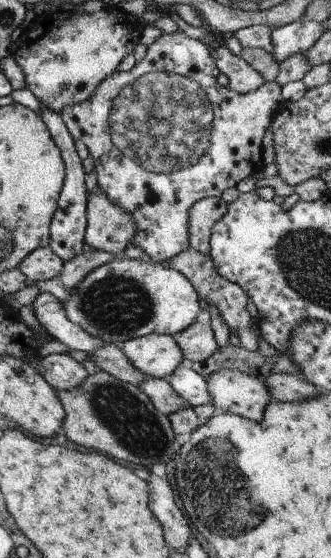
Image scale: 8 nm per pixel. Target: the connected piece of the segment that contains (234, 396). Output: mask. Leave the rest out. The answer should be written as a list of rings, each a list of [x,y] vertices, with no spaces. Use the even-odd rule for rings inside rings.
[[[220,370],[207,378],[212,405],[253,422],[264,420],[273,394],[261,377],[238,370]]]

